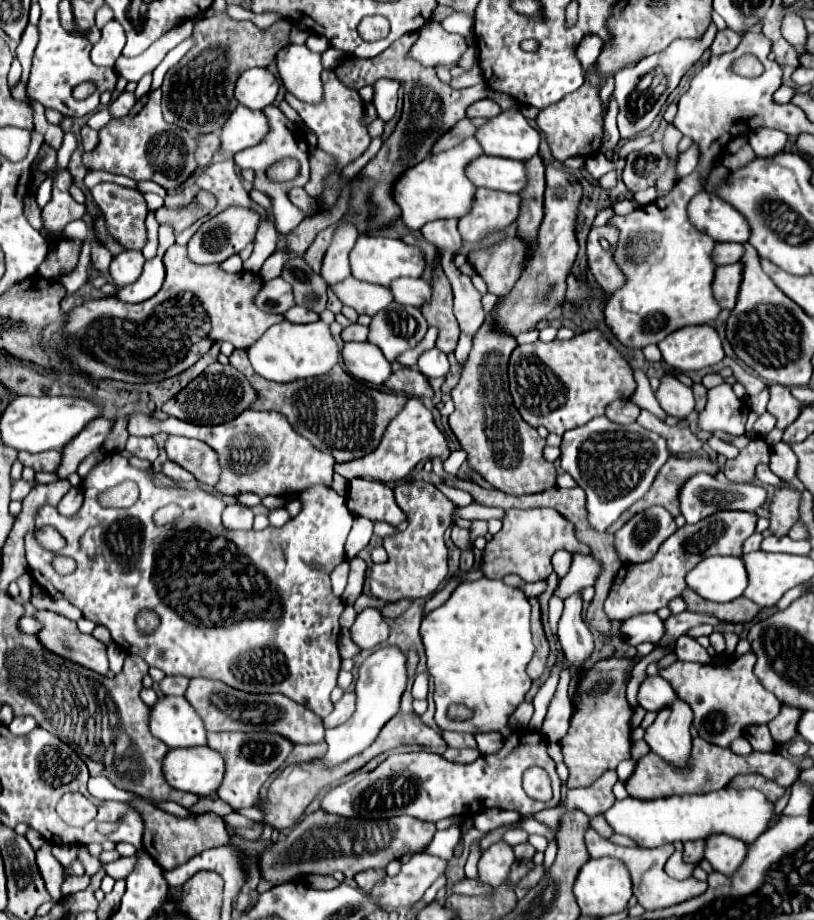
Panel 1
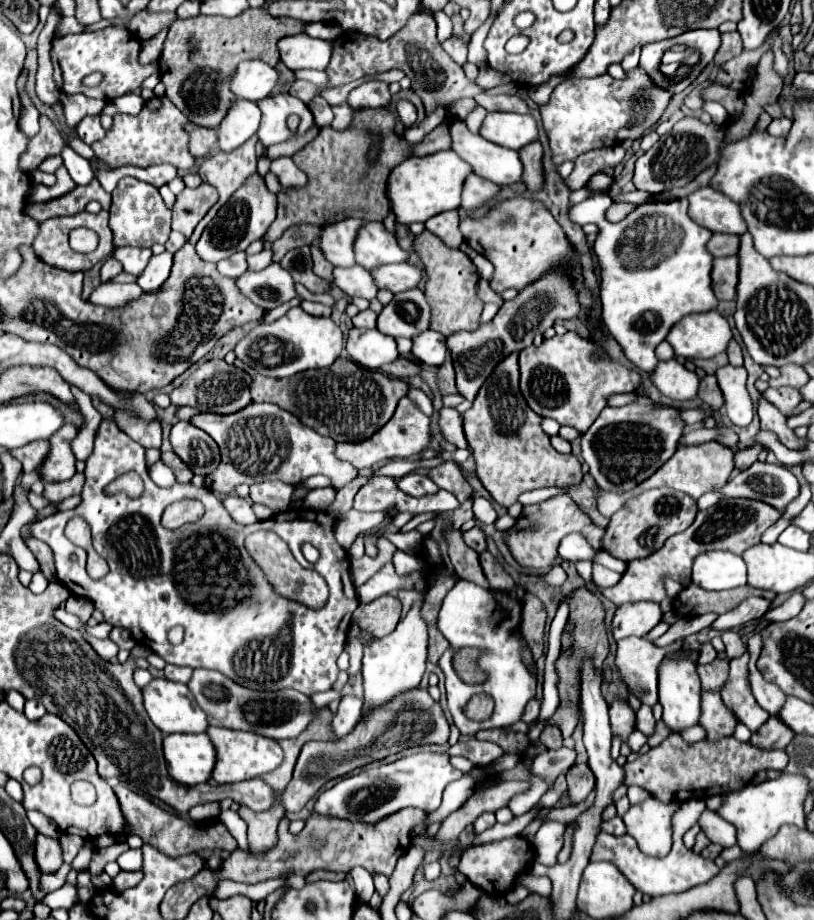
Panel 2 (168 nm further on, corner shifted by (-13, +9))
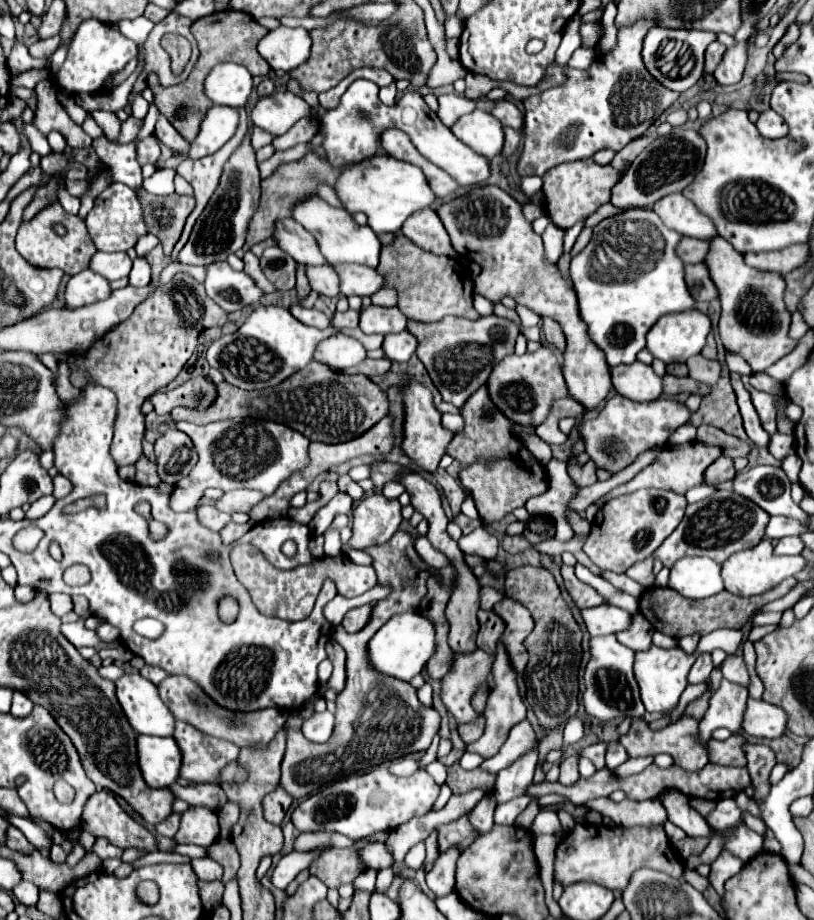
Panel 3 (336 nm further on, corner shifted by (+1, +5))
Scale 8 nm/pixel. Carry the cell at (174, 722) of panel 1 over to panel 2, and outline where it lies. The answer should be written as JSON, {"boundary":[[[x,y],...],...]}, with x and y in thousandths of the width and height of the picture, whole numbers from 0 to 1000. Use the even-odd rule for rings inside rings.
{"boundary":[[[189,737],[177,750],[177,767],[184,783],[201,796],[253,796],[256,778],[241,765],[233,748],[204,737]]]}

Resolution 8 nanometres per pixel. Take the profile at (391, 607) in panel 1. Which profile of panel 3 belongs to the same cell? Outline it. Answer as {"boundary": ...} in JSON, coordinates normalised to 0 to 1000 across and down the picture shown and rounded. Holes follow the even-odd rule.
{"boundary":[[[450,657],[450,659],[442,659],[442,661],[432,661],[430,665],[425,665],[423,674],[420,674],[420,680],[428,685],[428,687],[440,687],[450,680],[452,672],[455,672],[455,663],[457,659]]]}

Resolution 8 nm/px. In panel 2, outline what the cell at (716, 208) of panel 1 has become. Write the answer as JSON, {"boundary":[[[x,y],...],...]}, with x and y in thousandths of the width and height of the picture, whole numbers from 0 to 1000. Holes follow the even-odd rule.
{"boundary":[[[865,202],[850,209],[845,217],[848,217],[848,228],[845,228],[848,237],[853,241],[860,241],[860,246],[875,252],[892,252],[907,257],[919,250],[909,224],[894,213],[889,215],[887,209]]]}

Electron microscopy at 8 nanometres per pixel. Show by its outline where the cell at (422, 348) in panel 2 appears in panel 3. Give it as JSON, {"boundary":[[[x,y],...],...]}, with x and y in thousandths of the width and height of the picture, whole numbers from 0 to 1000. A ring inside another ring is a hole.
{"boundary":[[[496,359],[489,363],[474,363],[469,380],[474,389],[479,389],[482,393],[501,393],[504,387],[511,383],[511,376],[514,376],[511,367],[501,363],[501,359]]]}

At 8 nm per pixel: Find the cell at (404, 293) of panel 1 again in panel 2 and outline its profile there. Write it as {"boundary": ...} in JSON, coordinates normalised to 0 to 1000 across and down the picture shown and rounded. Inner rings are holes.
{"boundary":[[[501,285],[496,287],[477,287],[469,291],[457,293],[457,300],[462,307],[467,307],[467,313],[479,315],[482,320],[491,320],[496,315],[506,315],[518,304],[518,291],[506,289]]]}

